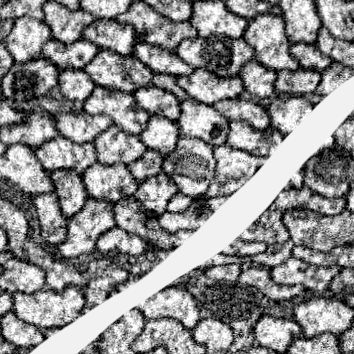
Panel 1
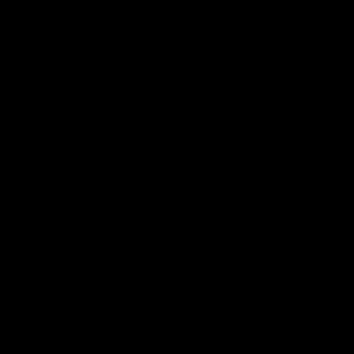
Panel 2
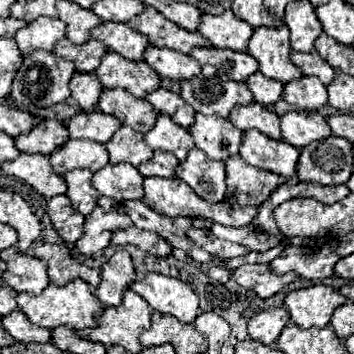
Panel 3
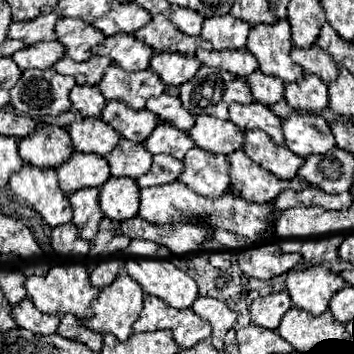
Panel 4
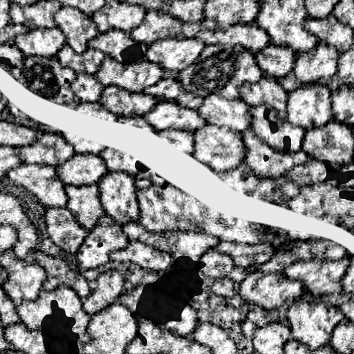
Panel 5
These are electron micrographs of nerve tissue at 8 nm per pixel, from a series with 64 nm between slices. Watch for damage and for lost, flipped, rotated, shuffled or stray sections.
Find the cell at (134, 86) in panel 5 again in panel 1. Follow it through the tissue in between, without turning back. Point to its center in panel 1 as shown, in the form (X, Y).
(107, 68)

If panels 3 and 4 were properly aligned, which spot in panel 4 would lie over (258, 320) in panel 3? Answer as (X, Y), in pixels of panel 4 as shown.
(260, 307)

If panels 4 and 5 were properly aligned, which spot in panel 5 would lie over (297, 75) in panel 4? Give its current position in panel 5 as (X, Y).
(311, 48)

